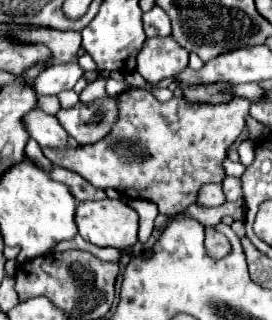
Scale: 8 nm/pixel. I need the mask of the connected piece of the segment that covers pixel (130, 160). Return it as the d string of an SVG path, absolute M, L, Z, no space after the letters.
M130 88L118 98L118 108L120 108L120 120L116 122L116 128L112 132L90 146L78 146L76 150L72 148L44 148L44 156L66 170L72 170L80 174L84 180L88 180L96 188L114 188L126 198L146 198L158 204L158 210L162 214L178 214L186 206L196 202L198 190L208 184L216 182L222 184L224 180L224 168L222 162L226 158L226 152L230 144L240 136L244 130L244 120L248 116L250 100L244 98L232 98L226 104L188 104L182 96L172 98L168 102L158 102L148 90L140 88Z

